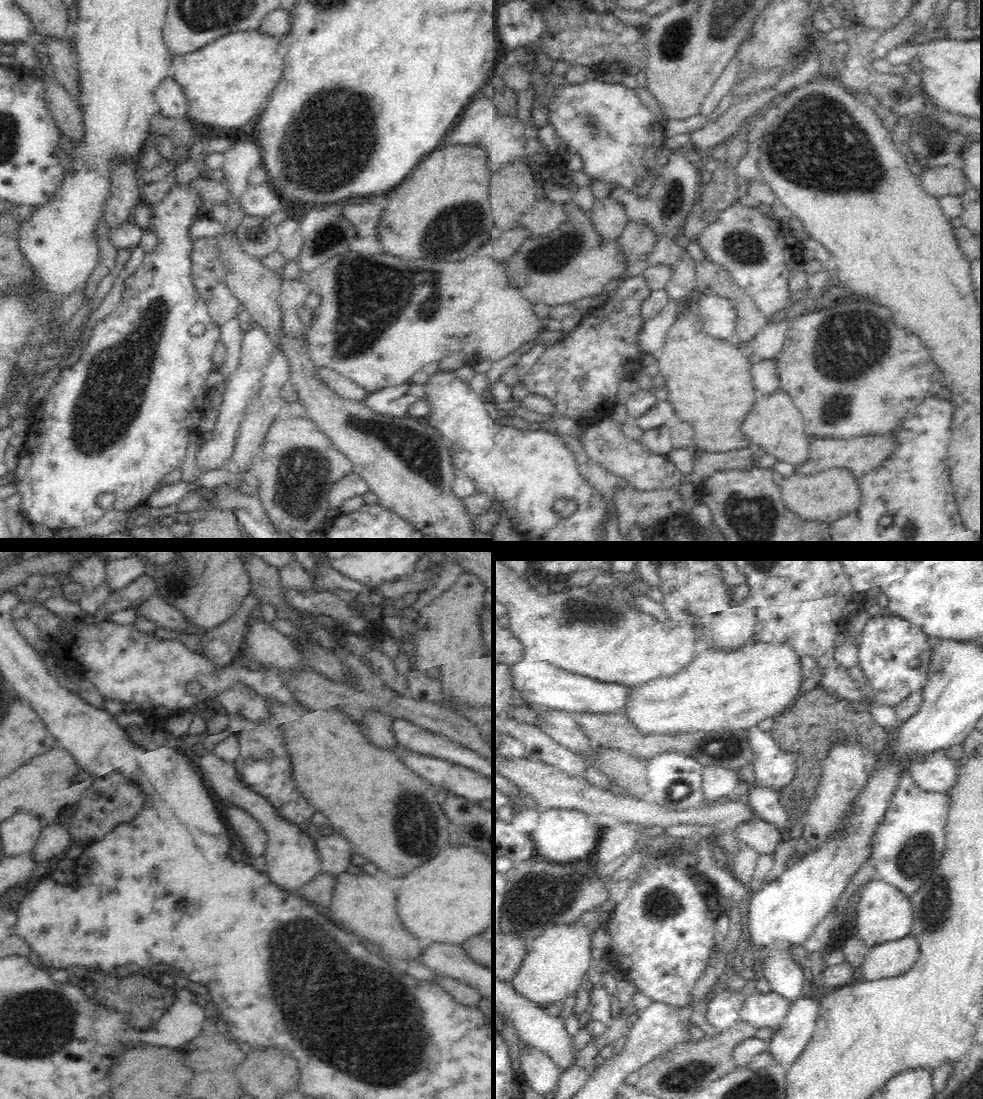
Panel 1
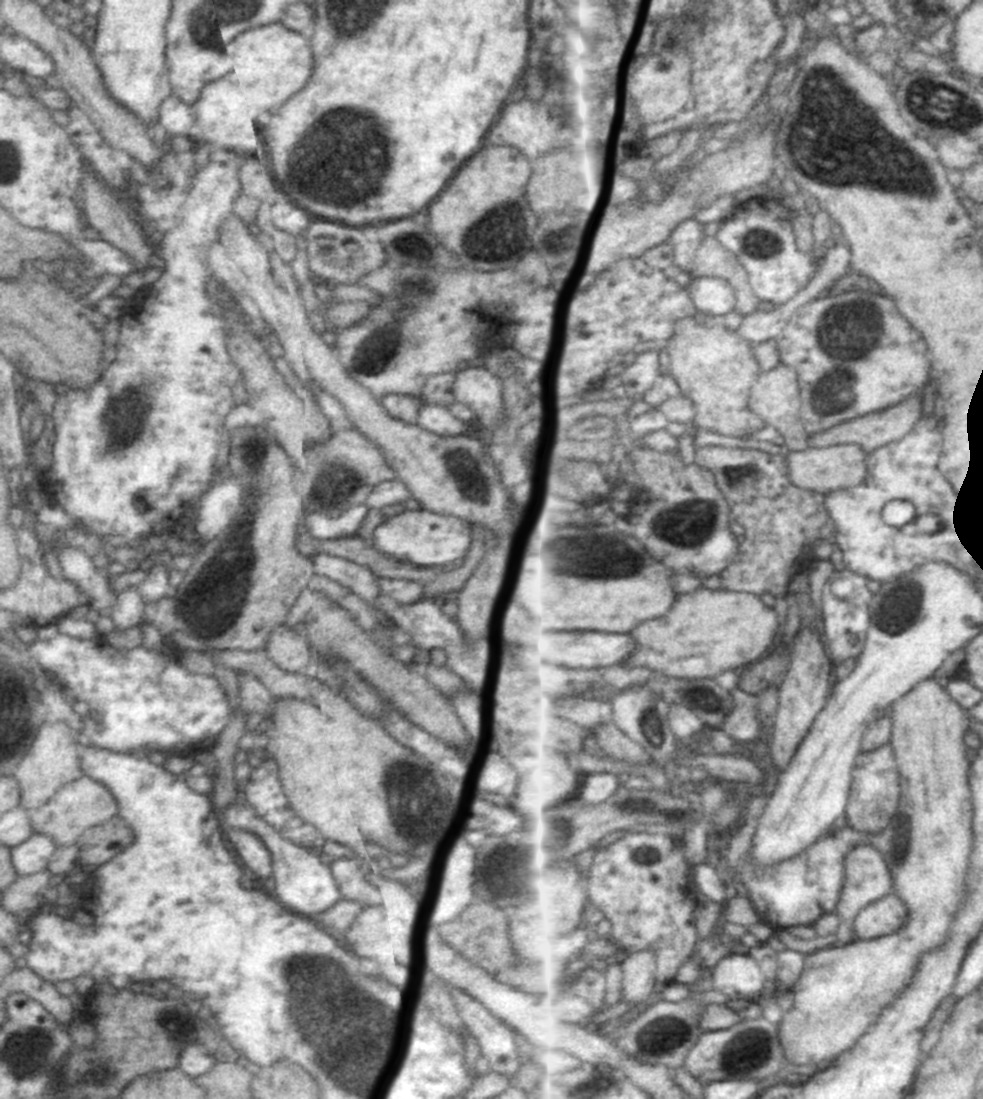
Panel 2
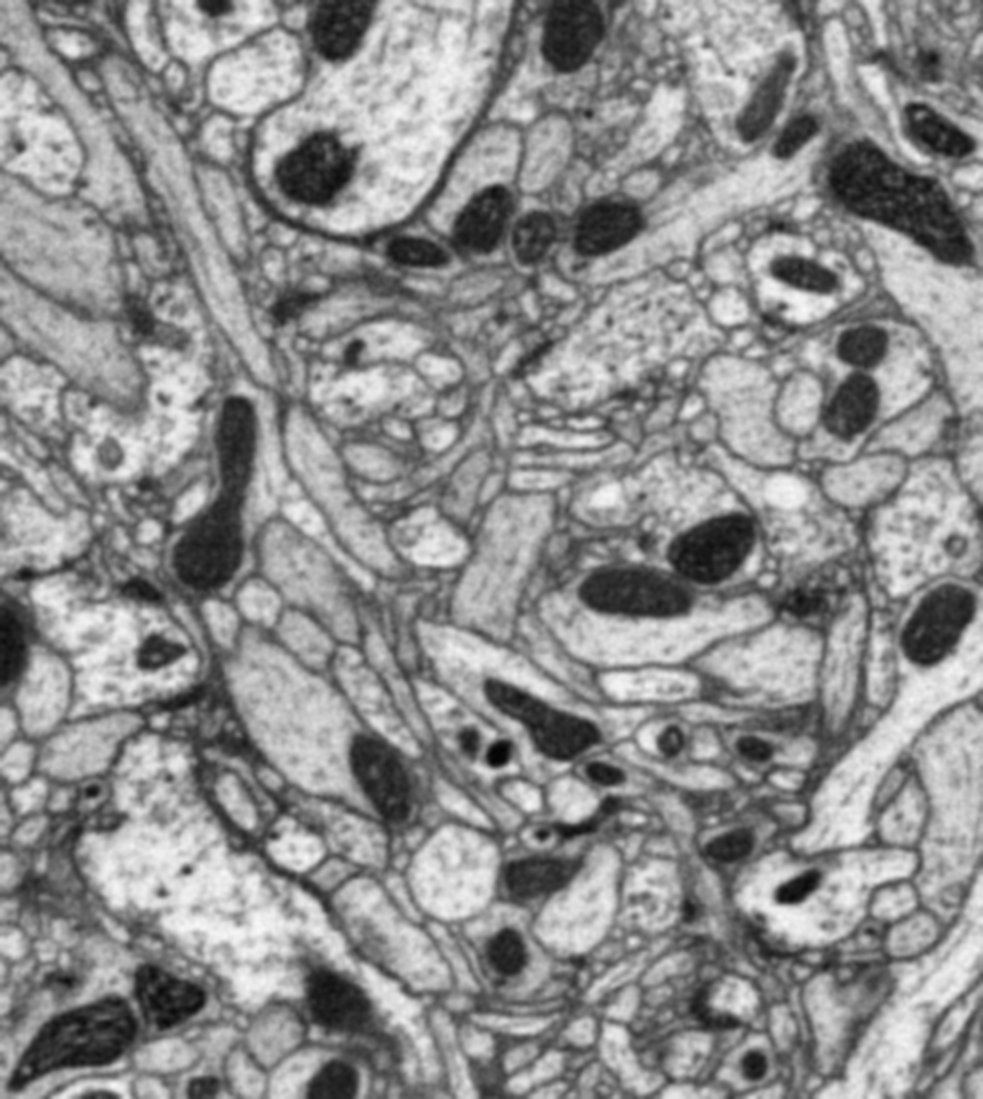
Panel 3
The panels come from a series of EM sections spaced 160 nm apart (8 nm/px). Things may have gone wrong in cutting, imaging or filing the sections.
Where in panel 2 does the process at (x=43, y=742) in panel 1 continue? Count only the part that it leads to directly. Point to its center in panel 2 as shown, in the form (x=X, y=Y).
(x=52, y=763)

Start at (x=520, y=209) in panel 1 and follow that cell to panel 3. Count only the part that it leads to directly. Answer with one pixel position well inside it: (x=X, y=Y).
(x=549, y=143)

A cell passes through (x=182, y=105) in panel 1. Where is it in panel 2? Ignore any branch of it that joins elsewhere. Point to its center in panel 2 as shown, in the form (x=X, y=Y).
(x=176, y=117)

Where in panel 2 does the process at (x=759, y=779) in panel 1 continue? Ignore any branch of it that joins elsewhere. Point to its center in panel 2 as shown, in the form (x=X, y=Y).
(x=743, y=723)

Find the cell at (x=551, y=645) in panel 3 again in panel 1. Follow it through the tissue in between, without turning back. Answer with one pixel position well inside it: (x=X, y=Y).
(x=505, y=648)

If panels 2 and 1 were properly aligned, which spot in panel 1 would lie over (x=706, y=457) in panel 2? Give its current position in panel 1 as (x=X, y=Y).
(x=711, y=479)

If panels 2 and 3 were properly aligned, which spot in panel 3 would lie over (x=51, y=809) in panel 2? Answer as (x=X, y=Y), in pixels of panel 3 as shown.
(x=37, y=765)

